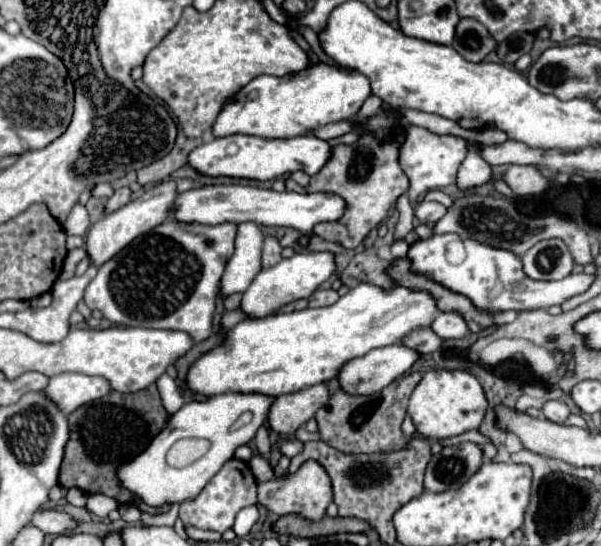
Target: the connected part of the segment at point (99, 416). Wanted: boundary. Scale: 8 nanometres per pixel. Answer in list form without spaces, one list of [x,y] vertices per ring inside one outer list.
[[[155,384],[133,394],[111,392],[93,404],[77,408],[73,414],[69,414],[71,440],[65,448],[59,484],[63,488],[75,486],[81,490],[89,490],[87,494],[103,492],[119,500],[119,504],[139,504],[139,498],[119,482],[117,468],[123,462],[131,462],[131,458],[139,456],[149,446],[151,438],[155,438],[155,434],[163,430],[165,416],[167,412],[161,404]]]

